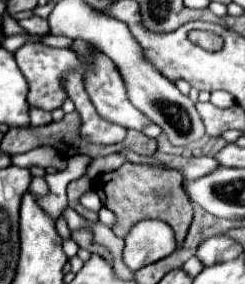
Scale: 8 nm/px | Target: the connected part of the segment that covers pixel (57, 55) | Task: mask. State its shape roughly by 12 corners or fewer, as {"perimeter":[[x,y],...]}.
{"perimeter":[[24,43],[16,63],[28,103],[54,111],[66,99],[62,73],[82,67],[70,49]]}

